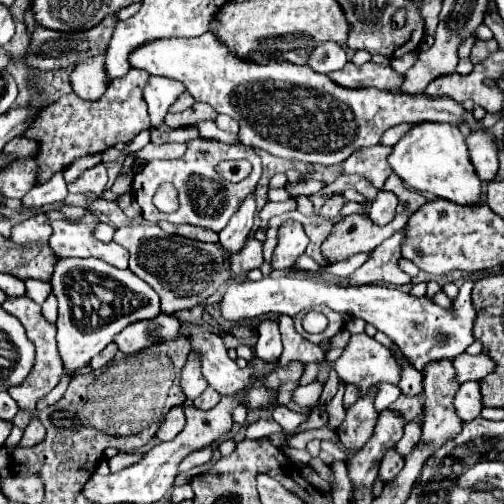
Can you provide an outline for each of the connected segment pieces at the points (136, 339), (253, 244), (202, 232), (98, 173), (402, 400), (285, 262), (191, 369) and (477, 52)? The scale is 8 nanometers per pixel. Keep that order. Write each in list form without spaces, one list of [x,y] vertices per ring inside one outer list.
[[[158,314],[152,320],[140,320],[126,326],[118,336],[114,336],[114,342],[122,352],[134,354],[152,344],[176,338],[178,328],[180,328],[180,322],[174,316]]]
[[[246,240],[244,248],[242,248],[242,272],[248,272],[258,266],[260,266],[260,242]]]
[[[174,226],[174,234],[180,234],[184,238],[192,238],[192,240],[200,240],[200,242],[218,242],[218,234],[206,228],[198,228],[198,226]]]
[[[96,164],[94,168],[86,170],[74,184],[68,186],[70,192],[74,194],[96,194],[98,198],[104,196],[104,190],[106,190],[106,182],[108,182],[108,176],[106,176],[106,168],[104,164]]]
[[[420,392],[418,396],[400,396],[396,402],[392,402],[388,406],[390,410],[396,410],[402,418],[404,424],[418,420],[422,424],[422,408],[424,408],[424,392]]]
[[[286,222],[280,228],[280,238],[278,238],[278,246],[272,254],[270,266],[274,270],[284,270],[290,268],[296,258],[306,250],[308,246],[308,236],[302,230],[302,226],[298,222]]]
[[[192,350],[192,352],[188,354],[188,362],[186,362],[186,366],[182,368],[180,388],[182,388],[184,396],[190,398],[190,400],[194,400],[196,396],[200,396],[200,394],[206,390],[206,386],[208,386],[208,383],[204,380],[204,376],[202,376],[202,372],[200,372],[200,364],[198,364],[198,360],[200,360],[198,352]]]
[[[476,40],[474,48],[470,52],[470,60],[472,60],[472,64],[478,64],[478,62],[482,62],[486,56],[490,56],[496,50],[498,50],[496,40],[488,40],[488,42],[486,40]]]

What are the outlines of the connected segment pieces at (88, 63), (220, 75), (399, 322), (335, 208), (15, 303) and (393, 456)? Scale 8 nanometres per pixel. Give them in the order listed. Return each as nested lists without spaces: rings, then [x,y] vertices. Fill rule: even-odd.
[[[104,54],[94,56],[90,60],[82,60],[76,70],[70,76],[74,92],[82,100],[100,100],[108,88],[106,80],[106,66],[104,66]]]
[[[210,32],[198,36],[198,38],[162,38],[154,40],[150,44],[138,46],[130,54],[130,66],[148,72],[150,76],[164,76],[178,80],[186,86],[186,90],[194,96],[196,102],[210,104],[218,114],[228,114],[240,124],[238,140],[246,146],[254,146],[260,150],[266,150],[274,156],[286,158],[286,160],[300,160],[308,164],[342,164],[350,154],[354,154],[358,148],[380,144],[380,136],[402,122],[448,122],[452,126],[460,126],[460,122],[468,122],[468,126],[474,130],[478,126],[478,120],[472,118],[472,112],[466,112],[462,104],[446,98],[436,96],[430,98],[426,94],[420,96],[408,96],[400,92],[388,92],[378,88],[340,88],[334,84],[326,74],[316,74],[306,64],[296,66],[288,62],[268,62],[264,66],[238,60],[236,56],[230,56],[232,52],[216,40]]]
[[[292,276],[280,279],[263,277],[259,281],[245,280],[240,284],[228,284],[228,290],[220,302],[222,318],[228,322],[242,322],[260,318],[264,314],[286,314],[296,316],[302,310],[308,310],[318,304],[330,306],[334,312],[350,314],[356,318],[364,318],[374,324],[378,330],[386,332],[388,338],[402,350],[408,362],[422,374],[426,364],[434,360],[454,360],[474,342],[472,326],[478,316],[472,304],[472,280],[466,280],[460,286],[456,300],[452,300],[452,308],[442,308],[434,304],[430,298],[416,298],[408,292],[400,292],[398,288],[386,286],[340,286],[328,282],[314,280],[298,280]]]
[[[334,194],[334,196],[324,204],[324,208],[320,210],[320,214],[322,214],[322,216],[334,216],[334,214],[338,214],[338,212],[342,210],[342,206],[344,206],[344,196],[342,196],[342,194]]]
[[[24,296],[24,298],[6,298],[2,308],[22,322],[22,326],[26,328],[28,338],[36,346],[36,364],[34,364],[34,370],[30,372],[30,376],[20,386],[14,386],[14,388],[8,390],[10,396],[18,402],[20,410],[34,410],[36,402],[40,398],[44,398],[60,382],[60,376],[62,376],[62,360],[60,360],[58,348],[56,348],[56,326],[48,324],[44,320],[44,316],[40,312],[40,306],[34,300],[30,300],[28,296]]]
[[[388,450],[384,460],[382,460],[382,466],[380,466],[380,474],[378,478],[388,484],[390,480],[394,480],[394,476],[398,476],[398,472],[404,468],[404,458],[398,456],[394,450]]]

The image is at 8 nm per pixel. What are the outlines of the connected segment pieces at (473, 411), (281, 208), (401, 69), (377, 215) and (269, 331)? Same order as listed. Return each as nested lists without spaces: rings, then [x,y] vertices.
[[[466,382],[460,386],[458,394],[454,400],[455,410],[458,416],[466,422],[474,420],[480,416],[482,406],[482,394],[480,394],[480,384],[478,382]]]
[[[290,196],[286,202],[268,202],[264,206],[264,210],[260,212],[260,218],[264,222],[268,222],[272,216],[278,216],[278,214],[284,214],[284,212],[292,212],[292,210],[296,210],[296,198],[294,196]]]
[[[408,52],[408,54],[406,54],[406,56],[402,56],[402,58],[394,58],[394,60],[390,62],[390,66],[392,66],[398,74],[404,74],[404,72],[414,64],[414,60],[416,60],[416,58],[414,58],[414,54],[412,54],[412,52]]]
[[[384,190],[378,192],[376,200],[370,206],[370,220],[378,226],[388,224],[394,218],[396,206],[398,206],[398,198],[392,192],[384,192]]]
[[[264,320],[258,328],[258,344],[254,348],[256,358],[262,358],[264,364],[274,364],[278,362],[282,354],[282,340],[280,340],[280,330],[278,322]]]

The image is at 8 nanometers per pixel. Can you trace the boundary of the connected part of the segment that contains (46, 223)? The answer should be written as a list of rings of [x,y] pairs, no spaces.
[[[38,212],[34,214],[32,218],[16,224],[12,228],[12,234],[10,234],[10,240],[12,242],[18,242],[18,244],[28,244],[28,242],[48,242],[50,238],[50,232],[52,232],[52,226],[50,226],[50,220],[44,212]]]

